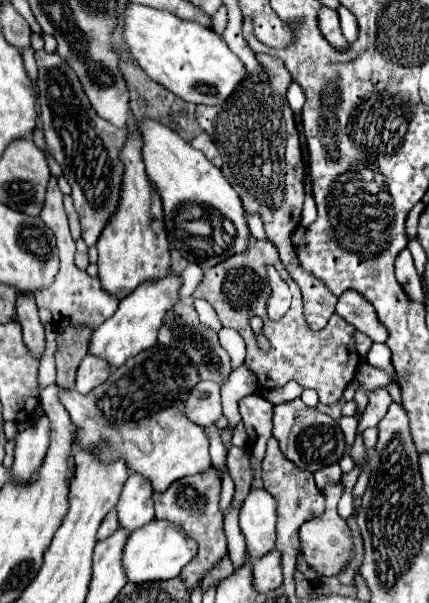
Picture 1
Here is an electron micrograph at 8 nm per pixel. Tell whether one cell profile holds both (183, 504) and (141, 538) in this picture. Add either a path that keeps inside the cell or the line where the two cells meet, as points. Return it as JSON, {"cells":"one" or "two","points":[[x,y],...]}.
{"cells":"two","points":[[156,518],[170,521],[175,527],[181,528],[186,533],[186,536],[197,541],[198,544]]}

